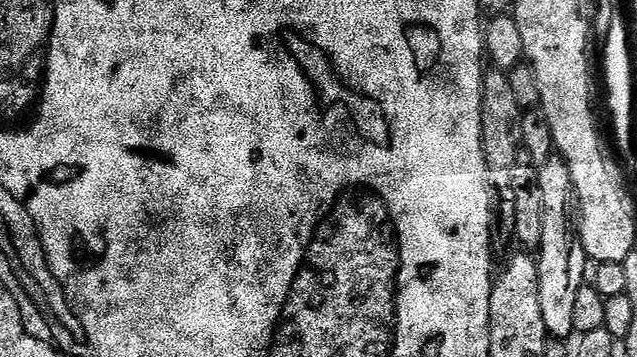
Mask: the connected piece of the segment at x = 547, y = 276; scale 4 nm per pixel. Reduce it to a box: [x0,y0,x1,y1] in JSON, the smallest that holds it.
[537,159,589,339]

